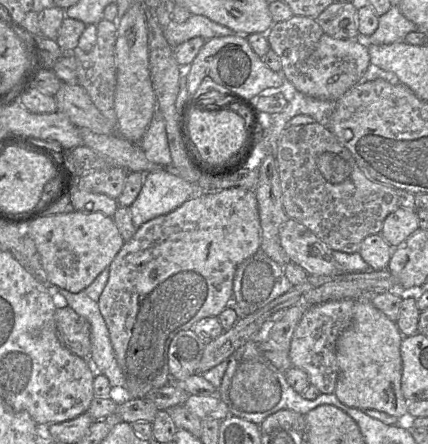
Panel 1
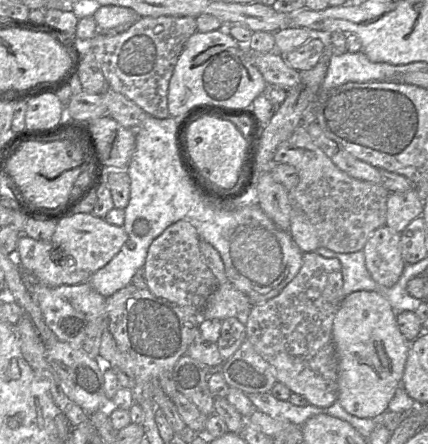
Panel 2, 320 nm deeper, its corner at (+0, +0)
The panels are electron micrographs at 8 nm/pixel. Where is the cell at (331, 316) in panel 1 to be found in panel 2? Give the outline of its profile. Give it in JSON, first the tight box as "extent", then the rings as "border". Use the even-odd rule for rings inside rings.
{"extent":[245,252,344,408],"border":[[[315,252],[303,253],[302,267],[295,278],[279,295],[265,303],[253,304],[245,323],[246,339],[272,366],[277,381],[285,384],[292,393],[302,395],[309,404],[317,407],[326,408],[337,401],[338,362],[332,338],[332,327],[344,297],[339,260],[326,259]]]}

